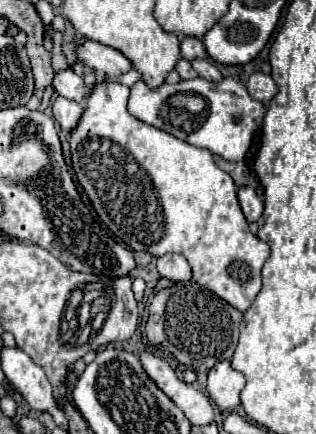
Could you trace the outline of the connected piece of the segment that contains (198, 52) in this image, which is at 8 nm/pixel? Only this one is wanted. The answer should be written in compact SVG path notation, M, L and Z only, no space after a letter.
M182 38L180 52L182 52L182 58L186 58L186 60L208 58L208 54L206 54L206 50L204 50L204 42L198 40L198 38Z

